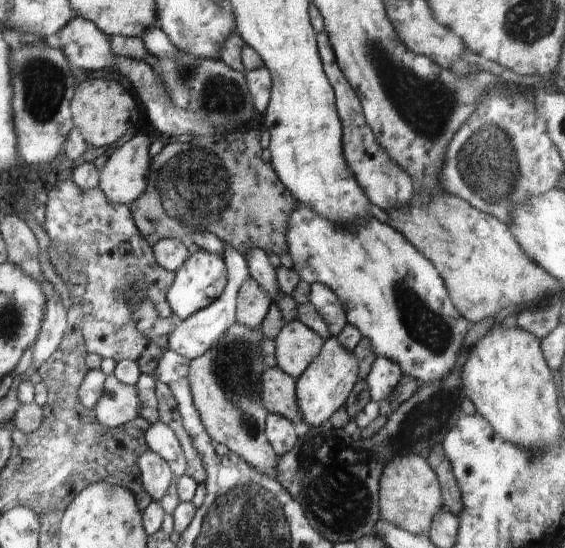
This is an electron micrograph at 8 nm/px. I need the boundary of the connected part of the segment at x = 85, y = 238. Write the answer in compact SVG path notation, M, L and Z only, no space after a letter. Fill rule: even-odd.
M72 179L51 185L46 199L43 228L50 237L51 245L66 244L70 257L83 263L87 286L77 302L83 309L82 335L87 354L96 354L102 359L111 357L117 362L123 359L135 361L142 374L150 374L155 379L159 421L165 423L180 442L187 463L185 474L202 483L206 479L206 472L201 457L184 429L175 397L168 385L162 385L155 377L158 360L168 347L161 348L147 340L144 334L137 331L133 319L131 302L137 297L149 297L162 317L173 313L167 302L167 293L175 272L158 265L153 246L138 231L129 206L111 202L99 185L82 190ZM135 285L144 286L145 289L136 291Z

